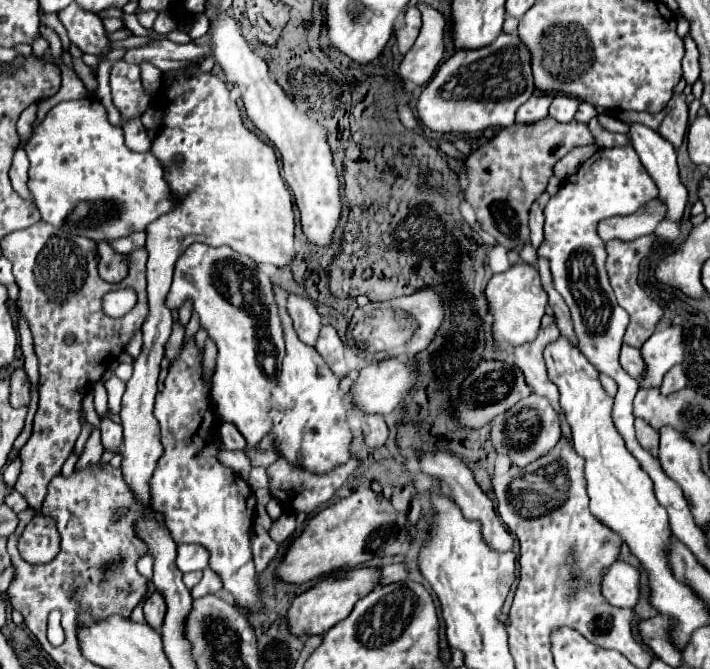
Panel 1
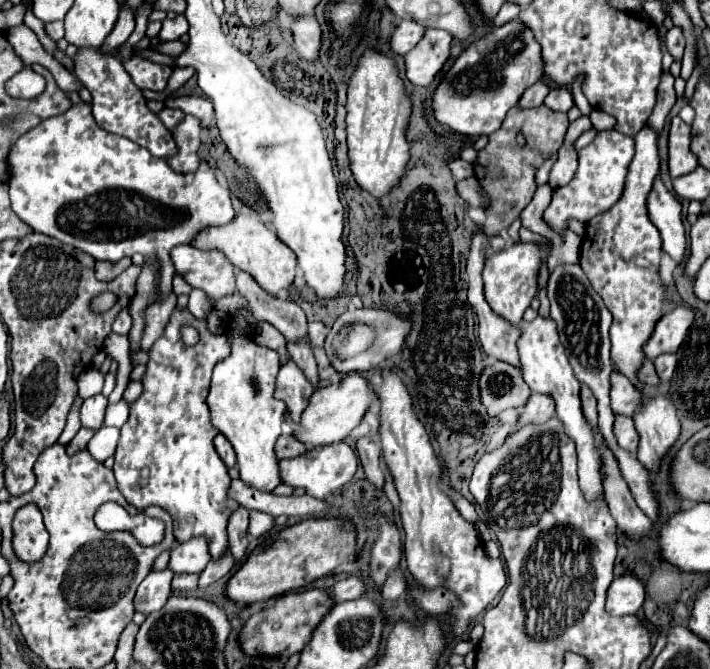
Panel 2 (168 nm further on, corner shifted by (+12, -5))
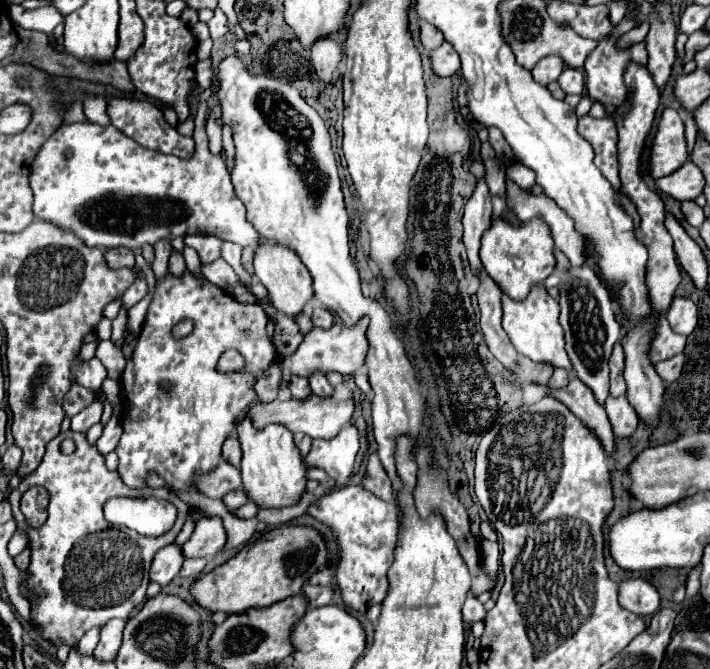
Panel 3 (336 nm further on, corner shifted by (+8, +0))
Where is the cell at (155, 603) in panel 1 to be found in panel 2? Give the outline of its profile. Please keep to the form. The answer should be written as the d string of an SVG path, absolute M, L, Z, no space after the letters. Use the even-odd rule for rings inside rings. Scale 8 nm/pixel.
M162 569L162 571L152 571L138 587L136 597L134 597L134 607L142 611L144 615L152 611L160 611L170 597L170 581L172 581L172 571Z

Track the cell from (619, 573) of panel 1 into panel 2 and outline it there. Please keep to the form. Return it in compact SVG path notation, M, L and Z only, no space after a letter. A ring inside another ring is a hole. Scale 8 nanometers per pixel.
M632 575L616 577L608 589L606 609L610 615L636 615L644 603L644 585Z

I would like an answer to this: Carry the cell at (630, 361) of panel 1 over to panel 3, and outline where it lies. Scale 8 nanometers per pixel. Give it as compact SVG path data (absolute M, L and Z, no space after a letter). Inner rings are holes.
M678 354L678 356L670 358L670 360L664 360L664 362L654 364L656 372L660 374L660 378L662 378L664 382L674 382L674 380L680 376L682 366L684 366L684 354Z

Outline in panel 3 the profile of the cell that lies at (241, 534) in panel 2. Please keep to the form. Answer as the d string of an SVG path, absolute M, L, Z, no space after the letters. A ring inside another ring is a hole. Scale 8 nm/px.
M230 492L230 496L224 496L224 504L226 504L226 508L228 508L230 512L238 510L238 508L244 506L246 502L248 502L248 498L246 498L246 494L242 494L242 492Z

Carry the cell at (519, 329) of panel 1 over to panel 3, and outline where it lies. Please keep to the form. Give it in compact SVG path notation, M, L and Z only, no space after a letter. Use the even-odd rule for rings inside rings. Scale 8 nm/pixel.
M502 218L492 222L492 228L482 236L480 260L488 276L500 286L500 290L516 302L522 302L536 282L544 282L554 272L554 240L548 226L540 218L522 222L520 228L508 224Z

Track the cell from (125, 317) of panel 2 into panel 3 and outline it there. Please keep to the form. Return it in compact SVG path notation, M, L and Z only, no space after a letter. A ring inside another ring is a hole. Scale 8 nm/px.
M136 278L136 284L132 284L132 288L128 288L128 292L124 292L122 296L122 308L130 310L134 304L138 304L146 296L146 292L148 292L146 280Z

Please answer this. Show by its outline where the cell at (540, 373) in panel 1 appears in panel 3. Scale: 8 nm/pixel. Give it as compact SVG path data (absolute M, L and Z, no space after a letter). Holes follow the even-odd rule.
M478 180L478 188L472 196L472 200L468 200L466 208L464 208L464 246L468 252L468 262L472 268L474 278L478 278L480 274L480 258L478 258L478 250L480 250L480 238L482 234L490 228L492 224L492 202L490 202L490 194L488 194L488 186L484 180Z

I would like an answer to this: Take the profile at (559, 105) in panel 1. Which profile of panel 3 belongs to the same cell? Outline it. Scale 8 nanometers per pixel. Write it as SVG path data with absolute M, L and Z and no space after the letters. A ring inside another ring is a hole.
M566 68L560 78L558 78L560 88L566 94L582 94L584 92L584 74L582 70L574 70L574 68Z

